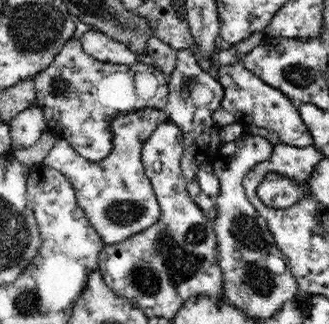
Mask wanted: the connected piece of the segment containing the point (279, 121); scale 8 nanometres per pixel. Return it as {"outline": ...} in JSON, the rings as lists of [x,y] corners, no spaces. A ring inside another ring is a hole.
{"outline":[[[243,61],[233,65],[220,66],[218,80],[224,86],[224,100],[221,101],[221,109],[214,116],[217,129],[227,125],[240,124],[242,127],[253,124],[259,128],[271,130],[279,135],[280,143],[293,147],[305,148],[313,145],[313,139],[307,126],[303,124],[296,103],[278,89],[267,85],[259,77],[251,73]]]}

